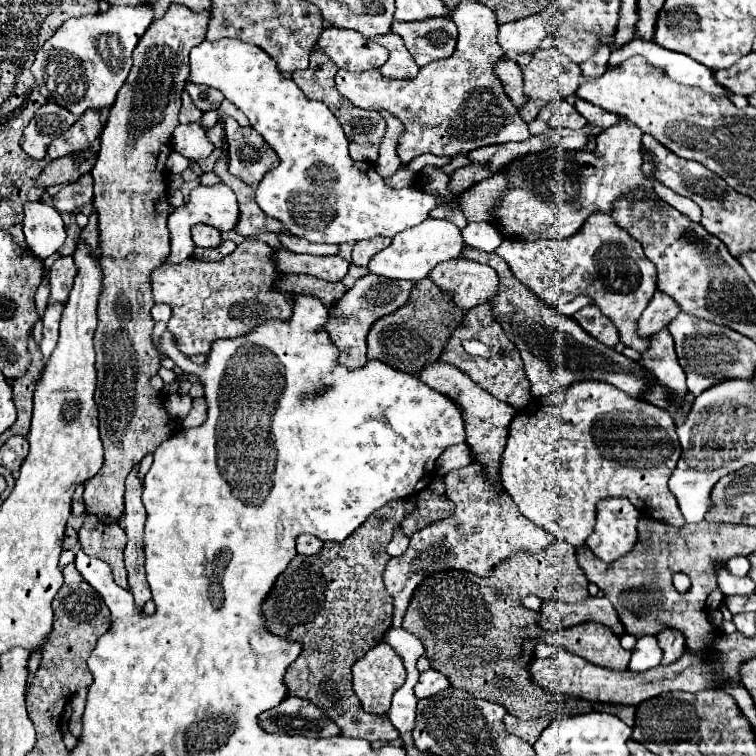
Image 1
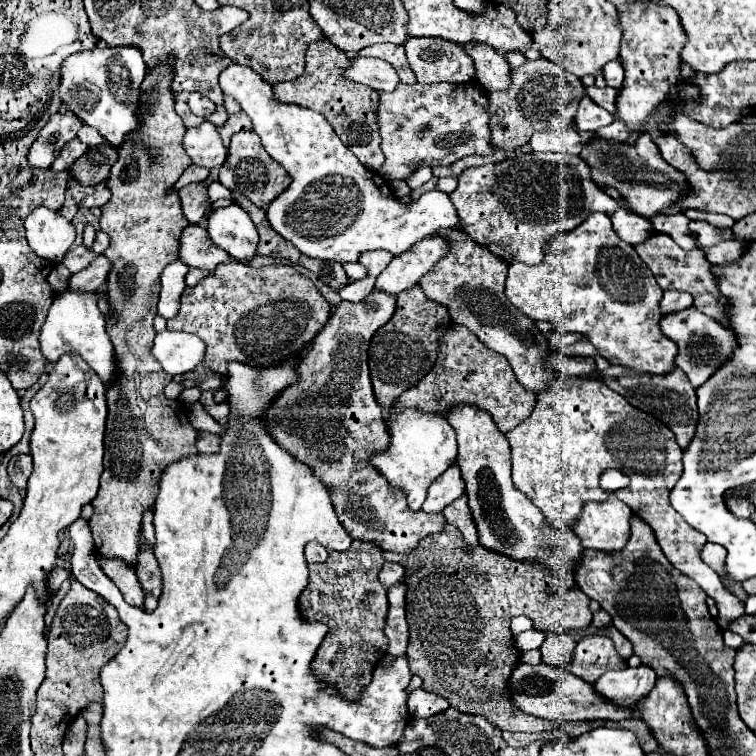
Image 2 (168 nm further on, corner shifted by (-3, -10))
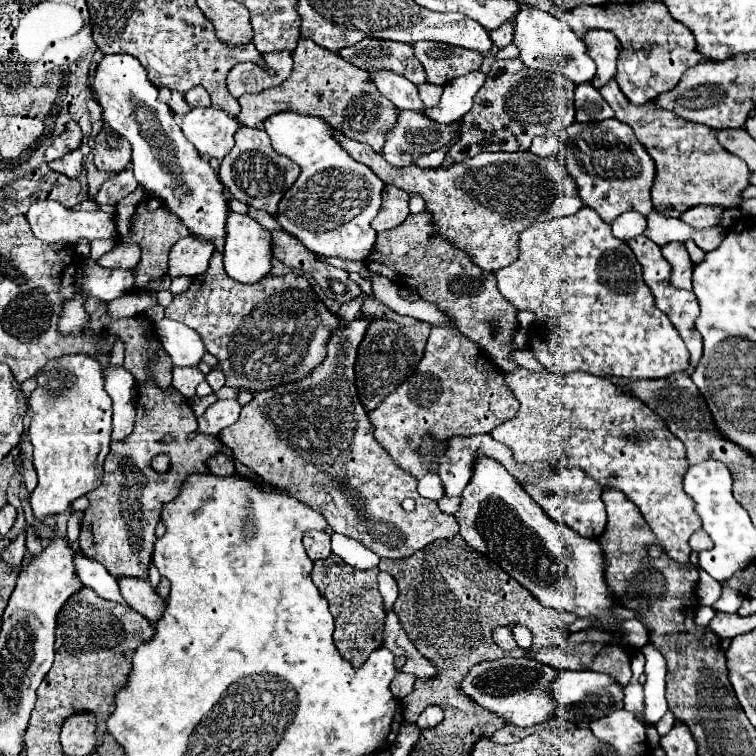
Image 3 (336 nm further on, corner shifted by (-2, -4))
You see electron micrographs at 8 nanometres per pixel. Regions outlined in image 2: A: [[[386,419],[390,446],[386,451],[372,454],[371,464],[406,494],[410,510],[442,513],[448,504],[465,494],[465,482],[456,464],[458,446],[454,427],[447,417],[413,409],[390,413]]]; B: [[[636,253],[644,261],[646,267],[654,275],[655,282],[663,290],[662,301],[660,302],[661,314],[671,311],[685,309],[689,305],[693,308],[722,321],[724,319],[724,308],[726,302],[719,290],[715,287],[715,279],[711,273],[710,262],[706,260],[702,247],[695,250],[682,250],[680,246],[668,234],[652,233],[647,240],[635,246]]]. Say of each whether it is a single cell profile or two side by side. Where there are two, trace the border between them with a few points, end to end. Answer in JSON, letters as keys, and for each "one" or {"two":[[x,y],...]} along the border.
{"A":{"two":[[455,463],[427,488],[426,495],[421,504],[421,510]]},"B":{"two":[[663,291],[670,289],[686,291],[693,298],[693,304]]}}

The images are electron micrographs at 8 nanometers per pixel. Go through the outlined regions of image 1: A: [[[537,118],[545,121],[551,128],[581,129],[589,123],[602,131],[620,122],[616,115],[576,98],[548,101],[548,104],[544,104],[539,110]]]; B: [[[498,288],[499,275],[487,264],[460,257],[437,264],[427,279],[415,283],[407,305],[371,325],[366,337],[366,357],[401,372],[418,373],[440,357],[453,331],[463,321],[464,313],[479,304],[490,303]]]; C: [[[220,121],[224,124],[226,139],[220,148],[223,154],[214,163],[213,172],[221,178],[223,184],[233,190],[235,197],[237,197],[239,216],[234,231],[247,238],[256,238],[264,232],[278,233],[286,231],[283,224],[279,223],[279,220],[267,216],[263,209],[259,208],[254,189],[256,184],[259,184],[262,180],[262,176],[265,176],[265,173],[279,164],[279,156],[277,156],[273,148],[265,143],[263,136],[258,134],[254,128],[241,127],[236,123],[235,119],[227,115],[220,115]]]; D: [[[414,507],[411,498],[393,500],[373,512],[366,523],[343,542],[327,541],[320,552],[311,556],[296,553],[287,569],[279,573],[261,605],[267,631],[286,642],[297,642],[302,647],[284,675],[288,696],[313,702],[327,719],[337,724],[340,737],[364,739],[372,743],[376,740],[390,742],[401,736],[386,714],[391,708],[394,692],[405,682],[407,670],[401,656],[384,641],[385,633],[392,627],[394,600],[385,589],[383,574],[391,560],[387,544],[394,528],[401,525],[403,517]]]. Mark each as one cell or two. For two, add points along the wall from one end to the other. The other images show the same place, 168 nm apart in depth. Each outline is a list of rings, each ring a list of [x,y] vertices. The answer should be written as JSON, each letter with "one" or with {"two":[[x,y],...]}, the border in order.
{"A":{"two":[[573,100],[574,107],[587,123]]},"B":{"two":[[428,276],[436,286],[450,296],[451,301],[463,313]]},"C":{"two":[[225,140],[228,169],[253,187]]},"D":{"two":[[383,641],[371,647],[352,666],[351,687],[361,706],[368,713],[385,715]]}}

